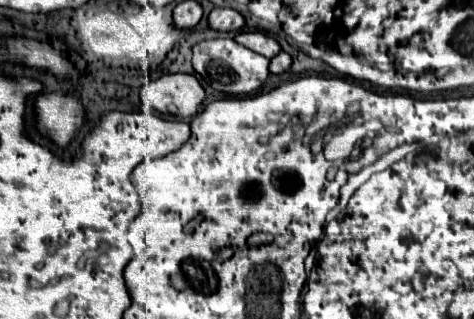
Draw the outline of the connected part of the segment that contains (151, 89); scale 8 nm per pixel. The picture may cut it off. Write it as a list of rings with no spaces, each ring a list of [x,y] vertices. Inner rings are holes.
[[[166,74],[140,87],[139,98],[160,114],[192,118],[204,100],[204,88],[192,74]]]

